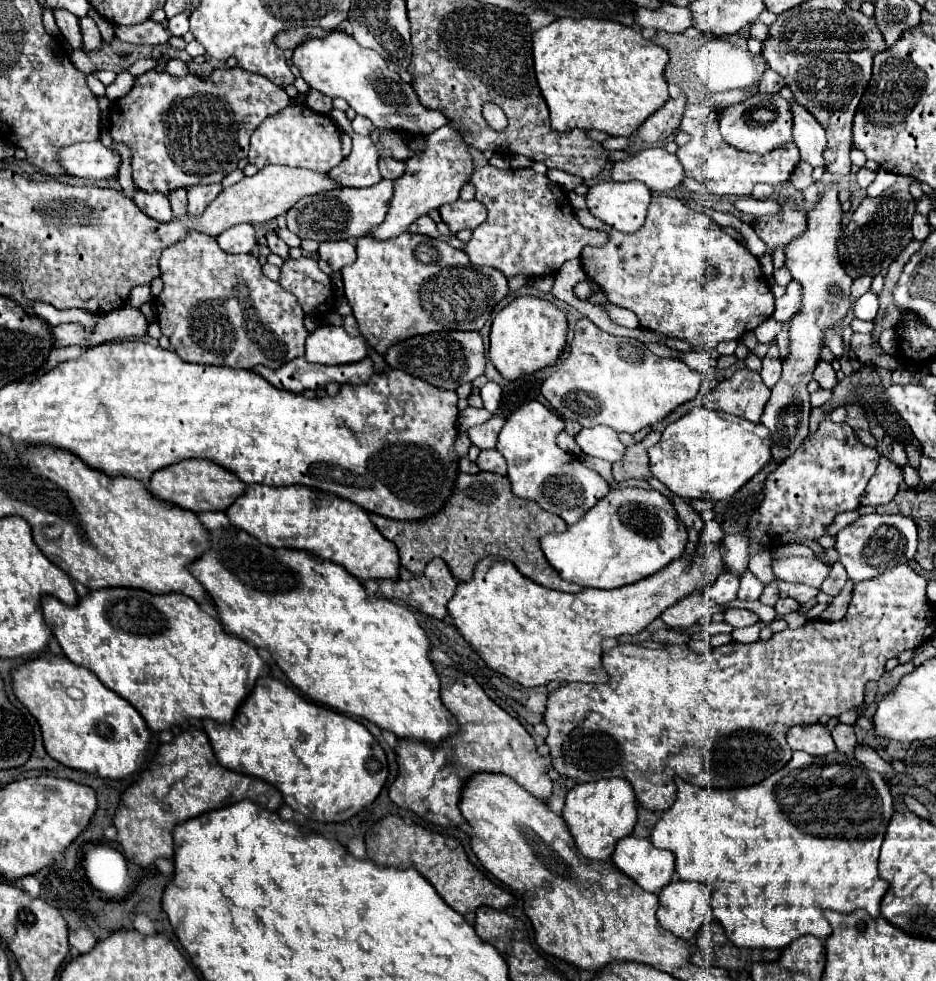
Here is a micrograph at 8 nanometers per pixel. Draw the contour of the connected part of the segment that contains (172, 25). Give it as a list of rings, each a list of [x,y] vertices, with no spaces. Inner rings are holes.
[[[185,12],[173,16],[169,20],[169,30],[173,32],[173,36],[183,36],[189,30],[189,16]]]

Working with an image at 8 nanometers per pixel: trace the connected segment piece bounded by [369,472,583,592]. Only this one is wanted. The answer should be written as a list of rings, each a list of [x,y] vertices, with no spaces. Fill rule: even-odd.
[[[479,472],[479,474],[459,474],[455,492],[449,498],[449,504],[435,516],[419,522],[399,522],[391,518],[381,518],[377,514],[369,514],[373,524],[379,532],[391,540],[401,558],[401,566],[413,574],[421,574],[425,566],[433,558],[443,558],[453,576],[461,582],[473,578],[475,564],[485,558],[487,554],[509,558],[517,570],[531,578],[533,582],[561,590],[561,592],[581,592],[583,588],[563,580],[555,568],[547,562],[539,540],[551,532],[565,532],[567,524],[557,516],[543,510],[537,502],[519,498],[511,492],[511,482],[507,476],[493,474],[493,472]],[[515,550],[521,550],[523,558],[517,556]]]

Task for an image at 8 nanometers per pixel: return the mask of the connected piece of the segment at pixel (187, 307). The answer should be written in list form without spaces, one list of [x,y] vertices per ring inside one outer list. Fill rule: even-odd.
[[[185,236],[183,240],[179,240],[177,244],[169,246],[167,250],[163,250],[161,258],[159,258],[159,268],[161,268],[161,280],[163,280],[163,292],[159,294],[159,302],[163,306],[157,306],[157,322],[161,326],[161,332],[171,340],[171,350],[175,350],[185,362],[197,362],[197,364],[215,364],[215,366],[229,366],[229,368],[255,368],[255,366],[267,366],[267,368],[281,368],[283,364],[291,362],[297,356],[303,356],[303,348],[305,348],[305,338],[307,338],[307,330],[303,326],[303,310],[297,304],[297,298],[291,296],[291,292],[283,290],[279,282],[269,280],[263,272],[261,272],[261,264],[257,262],[257,258],[253,254],[227,254],[217,246],[217,240],[213,236]]]

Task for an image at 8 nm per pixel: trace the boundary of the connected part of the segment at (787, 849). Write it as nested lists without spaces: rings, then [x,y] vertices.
[[[793,752],[793,758],[789,764],[781,770],[763,780],[761,784],[749,786],[749,788],[737,788],[737,790],[711,790],[711,788],[699,788],[693,784],[683,782],[681,778],[677,782],[677,800],[675,804],[663,814],[663,818],[657,822],[657,826],[651,832],[651,842],[657,848],[671,850],[675,854],[675,872],[679,874],[681,880],[697,880],[703,882],[711,888],[713,894],[713,915],[715,920],[723,926],[727,938],[737,946],[737,948],[769,948],[769,950],[783,950],[789,946],[789,942],[813,934],[821,940],[831,936],[831,926],[823,916],[823,910],[837,910],[841,914],[855,912],[857,908],[863,908],[869,912],[871,918],[879,916],[879,904],[881,898],[887,892],[887,882],[879,878],[877,874],[877,858],[879,858],[879,848],[887,830],[887,824],[893,816],[893,798],[889,792],[889,786],[885,784],[883,776],[879,772],[867,770],[861,762],[857,762],[851,754],[843,752],[831,752],[827,756],[811,756],[805,752]]]

